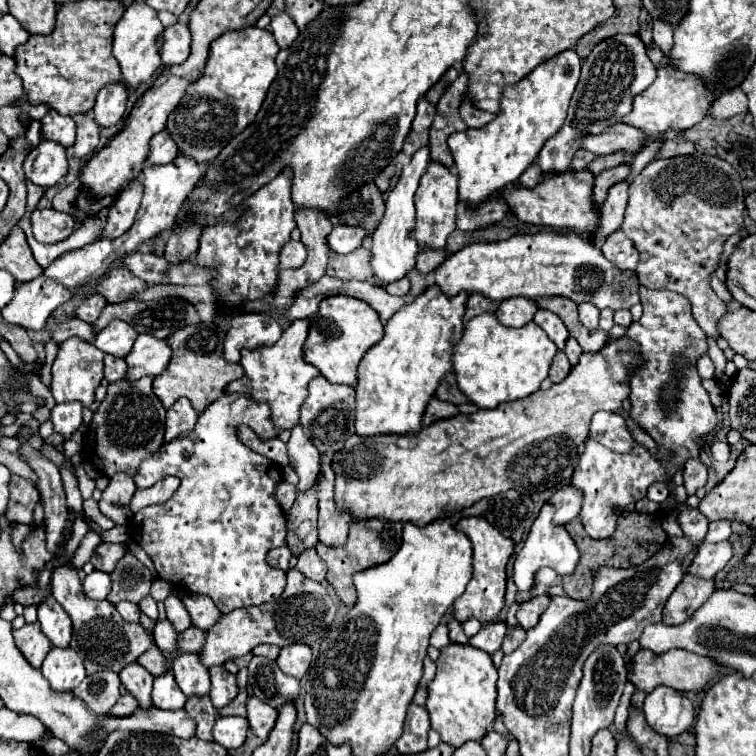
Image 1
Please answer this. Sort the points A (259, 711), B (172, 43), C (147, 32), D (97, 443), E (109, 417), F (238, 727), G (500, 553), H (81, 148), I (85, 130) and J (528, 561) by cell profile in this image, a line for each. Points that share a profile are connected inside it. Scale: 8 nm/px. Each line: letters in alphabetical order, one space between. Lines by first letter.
A
B
C
D E
F
G
H I
J

